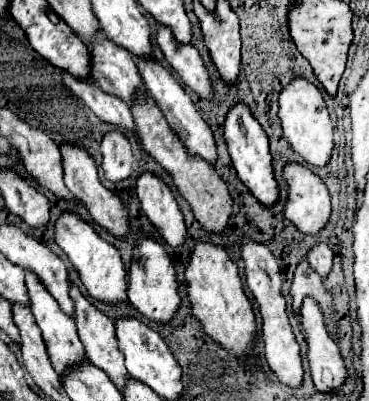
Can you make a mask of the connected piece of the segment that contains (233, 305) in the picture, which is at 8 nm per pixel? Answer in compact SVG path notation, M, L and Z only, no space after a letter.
M197 240L185 266L185 282L189 300L193 304L193 314L201 320L205 334L209 334L215 342L223 344L235 356L245 358L249 354L257 328L255 314L249 298L243 292L237 264L227 256L225 248L213 242Z

